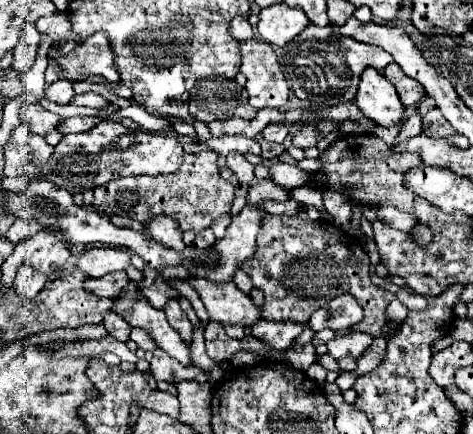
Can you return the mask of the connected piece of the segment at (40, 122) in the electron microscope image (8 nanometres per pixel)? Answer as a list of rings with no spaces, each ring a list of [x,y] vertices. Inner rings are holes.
[[[24,104],[20,109],[20,118],[30,126],[31,132],[42,137],[48,134],[50,128],[56,128],[60,121],[59,115],[36,104]]]

